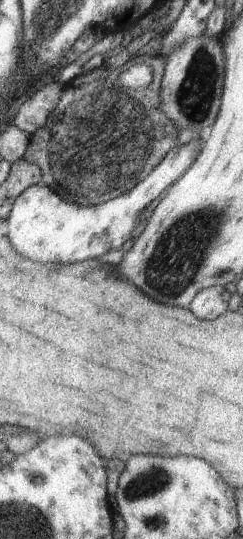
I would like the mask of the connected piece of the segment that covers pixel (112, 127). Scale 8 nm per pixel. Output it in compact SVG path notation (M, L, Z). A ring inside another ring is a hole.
M139 54L134 58L130 58L124 66L120 66L119 68L110 69L110 67L100 66L99 68L80 74L74 79L66 82L64 91L60 94L58 105L54 108L54 111L50 113L50 117L46 120L46 125L31 135L30 145L23 157L24 159L30 160L30 163L36 163L38 167L40 167L42 171L42 184L51 187L65 200L71 201L72 203L77 203L78 205L83 206L95 206L100 205L101 203L106 203L108 200L116 199L116 197L120 197L120 195L130 191L135 185L138 185L142 179L146 179L146 176L150 175L150 172L154 167L164 159L166 153L179 145L179 131L176 129L176 125L174 125L174 123L172 123L172 121L170 121L160 109L161 83L166 64L167 61L164 61L162 57L158 57L157 55L151 56L148 54ZM136 64L148 65L148 67L152 69L152 73L154 73L152 83L150 83L146 89L128 89L128 87L124 87L124 85L121 86L120 83L118 83L118 77L120 77L120 73L125 70L125 67Z

